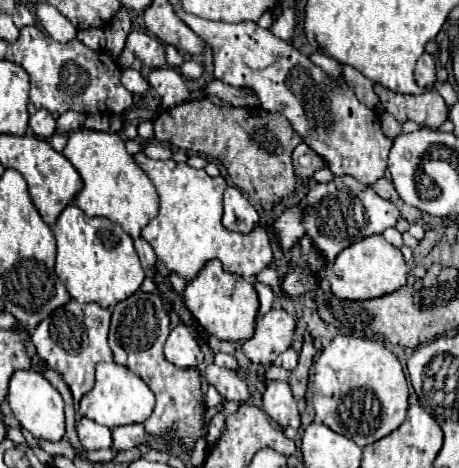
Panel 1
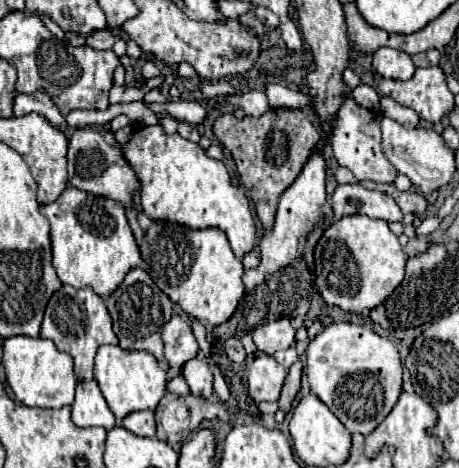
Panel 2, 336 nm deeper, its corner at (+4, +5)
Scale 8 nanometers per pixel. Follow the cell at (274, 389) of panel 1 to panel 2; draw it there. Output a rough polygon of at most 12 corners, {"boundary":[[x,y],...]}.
{"boundary":[[269,354],[249,368],[255,402],[277,402],[287,370]]}

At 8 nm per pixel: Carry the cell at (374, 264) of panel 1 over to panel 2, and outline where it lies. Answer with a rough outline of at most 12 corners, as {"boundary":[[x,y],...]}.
{"boundary":[[353,214],[315,246],[327,306],[363,314],[403,280],[387,222]]}

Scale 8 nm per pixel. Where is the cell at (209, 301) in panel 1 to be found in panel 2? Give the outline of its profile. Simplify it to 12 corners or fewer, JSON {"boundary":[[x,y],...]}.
{"boundary":[[153,220],[145,270],[191,318],[227,322],[243,264],[219,228]]}

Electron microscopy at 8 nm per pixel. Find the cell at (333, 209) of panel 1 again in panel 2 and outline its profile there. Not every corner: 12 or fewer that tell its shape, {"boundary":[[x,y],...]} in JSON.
{"boundary":[[339,184],[331,198],[335,220],[365,214],[403,220],[391,196],[361,184]]}

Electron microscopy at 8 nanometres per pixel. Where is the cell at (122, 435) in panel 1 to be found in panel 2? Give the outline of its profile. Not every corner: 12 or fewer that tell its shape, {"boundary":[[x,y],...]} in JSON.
{"boundary":[[153,410],[131,412],[123,426],[137,436],[155,436]]}

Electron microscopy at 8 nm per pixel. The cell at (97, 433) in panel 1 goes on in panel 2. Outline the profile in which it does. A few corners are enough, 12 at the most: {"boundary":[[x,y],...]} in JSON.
{"boundary":[[95,380],[79,382],[73,422],[111,430],[111,414]]}

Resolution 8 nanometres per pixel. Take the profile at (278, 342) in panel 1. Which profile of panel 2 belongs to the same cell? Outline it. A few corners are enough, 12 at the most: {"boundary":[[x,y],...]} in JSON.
{"boundary":[[287,318],[253,330],[259,352],[275,354],[295,342]]}

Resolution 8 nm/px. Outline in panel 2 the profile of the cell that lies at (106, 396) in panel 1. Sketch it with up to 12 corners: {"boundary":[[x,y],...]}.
{"boundary":[[101,346],[95,380],[117,418],[155,410],[167,372],[147,350]]}

